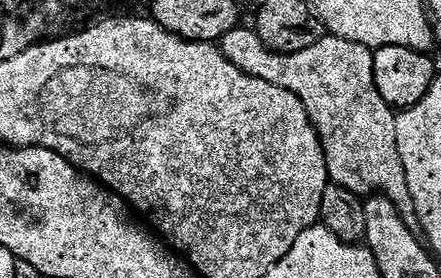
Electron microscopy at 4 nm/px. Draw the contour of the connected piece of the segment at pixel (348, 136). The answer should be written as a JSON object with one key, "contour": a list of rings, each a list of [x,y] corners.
{"contour":[[[245,29],[232,30],[221,38],[223,56],[227,56],[235,68],[259,80],[267,80],[267,84],[279,84],[279,88],[287,88],[303,100],[307,116],[311,116],[325,149],[330,183],[362,196],[387,196],[395,208],[399,208],[407,228],[420,231],[421,221],[407,184],[403,156],[399,156],[397,114],[387,100],[379,96],[379,88],[375,88],[373,51],[351,40],[322,36],[303,52],[276,54],[266,48],[256,29]]]}

